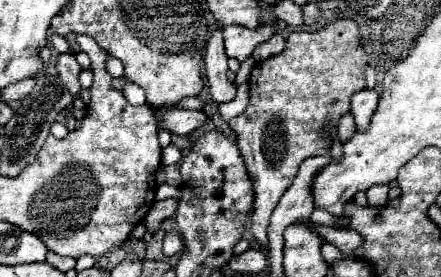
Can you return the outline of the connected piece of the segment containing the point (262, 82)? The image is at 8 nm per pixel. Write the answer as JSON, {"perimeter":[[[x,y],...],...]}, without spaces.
{"perimeter":[[[338,19],[326,23],[318,31],[292,31],[286,39],[286,49],[264,61],[256,63],[250,75],[250,105],[238,117],[234,117],[228,125],[236,133],[236,143],[240,153],[244,155],[248,175],[254,187],[254,211],[252,211],[252,233],[256,241],[266,247],[268,235],[266,227],[270,223],[270,215],[278,205],[284,191],[290,187],[292,179],[298,173],[300,163],[306,157],[314,157],[320,153],[328,153],[332,145],[330,125],[338,125],[340,117],[350,111],[350,97],[362,89],[366,89],[364,67],[368,63],[368,53],[364,49],[360,37],[360,25],[354,19]]]}

